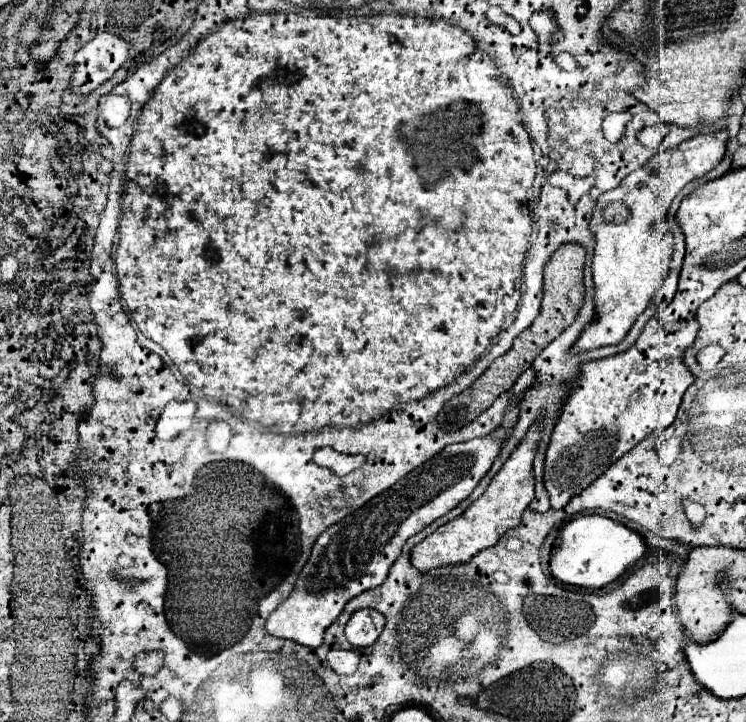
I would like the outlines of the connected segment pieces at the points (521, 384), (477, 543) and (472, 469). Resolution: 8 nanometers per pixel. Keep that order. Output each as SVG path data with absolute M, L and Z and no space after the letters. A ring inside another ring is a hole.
M527 369L519 379L517 379L517 383L515 383L515 387L511 389L515 395L519 395L521 391L525 391L529 385L533 383L533 371L531 369Z
M543 413L529 427L527 435L521 439L521 443L515 447L515 451L503 463L499 473L491 479L485 493L477 501L473 501L459 517L441 525L429 537L425 537L419 545L413 547L411 561L419 571L429 571L429 569L441 567L441 565L465 563L467 559L471 559L481 549L495 545L497 539L507 529L511 529L519 523L523 511L529 507L529 503L533 499L533 489L535 489L533 459L535 459L535 453L537 453L537 447L539 447L541 433L543 433Z
M513 405L501 431L467 443L447 445L443 453L411 471L411 475L395 483L395 487L373 497L361 509L323 531L313 545L309 561L297 577L295 589L267 619L265 629L275 637L291 639L307 647L319 647L323 643L325 629L337 619L345 603L387 579L389 569L401 555L405 541L471 495L479 479L491 467L493 459L499 455L507 435L511 435L515 419L517 407Z

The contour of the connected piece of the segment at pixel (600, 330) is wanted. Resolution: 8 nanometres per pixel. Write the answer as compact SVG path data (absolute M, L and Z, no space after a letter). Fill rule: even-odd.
M727 133L717 137L695 137L671 151L653 155L649 163L627 175L619 187L597 199L591 217L591 233L595 237L593 283L595 283L595 319L587 323L569 355L581 355L625 339L637 315L651 303L659 283L669 273L673 255L673 235L667 223L669 207L675 195L693 179L711 171L725 155Z

